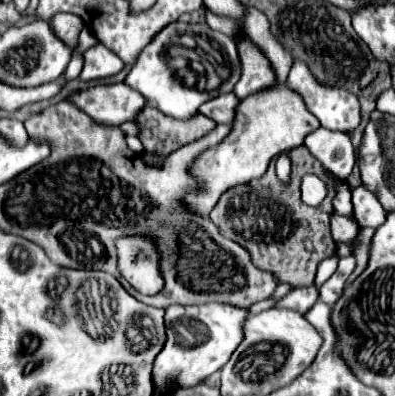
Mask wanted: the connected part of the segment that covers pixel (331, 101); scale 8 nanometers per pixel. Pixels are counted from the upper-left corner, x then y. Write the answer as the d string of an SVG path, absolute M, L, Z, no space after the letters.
M295 61L289 77L287 77L287 87L293 89L295 93L303 95L305 107L319 119L321 127L325 129L335 129L335 131L353 131L361 117L359 117L359 101L355 99L355 95L351 95L351 91L341 89L341 87L323 87L321 83L315 83L315 77L311 75L311 71L307 71L307 65L303 61Z

